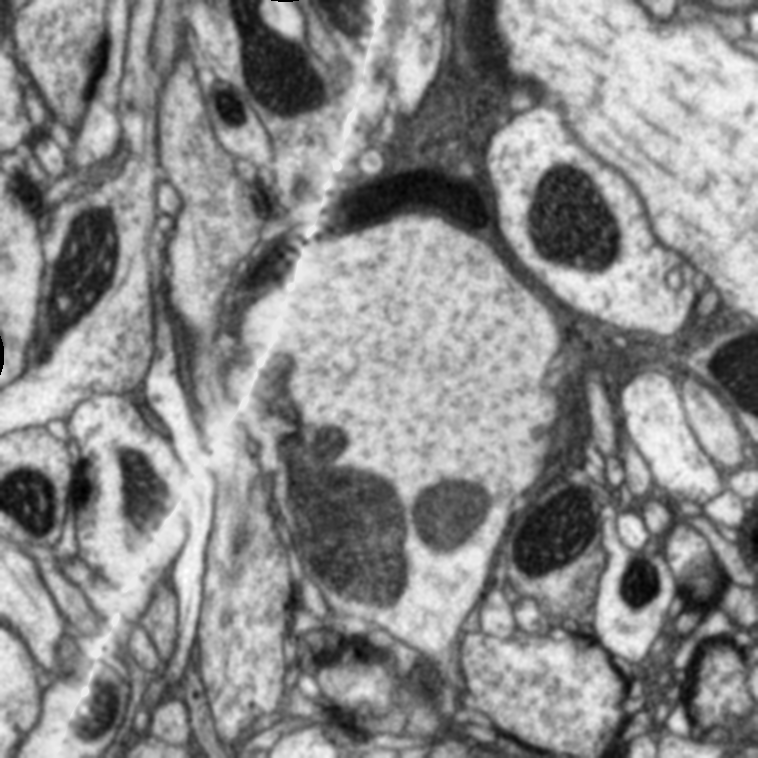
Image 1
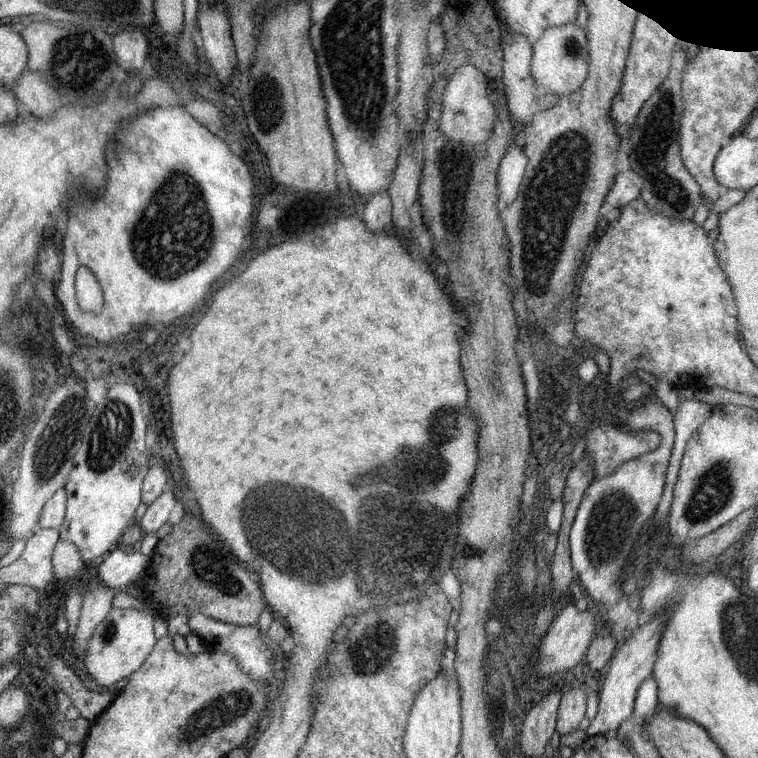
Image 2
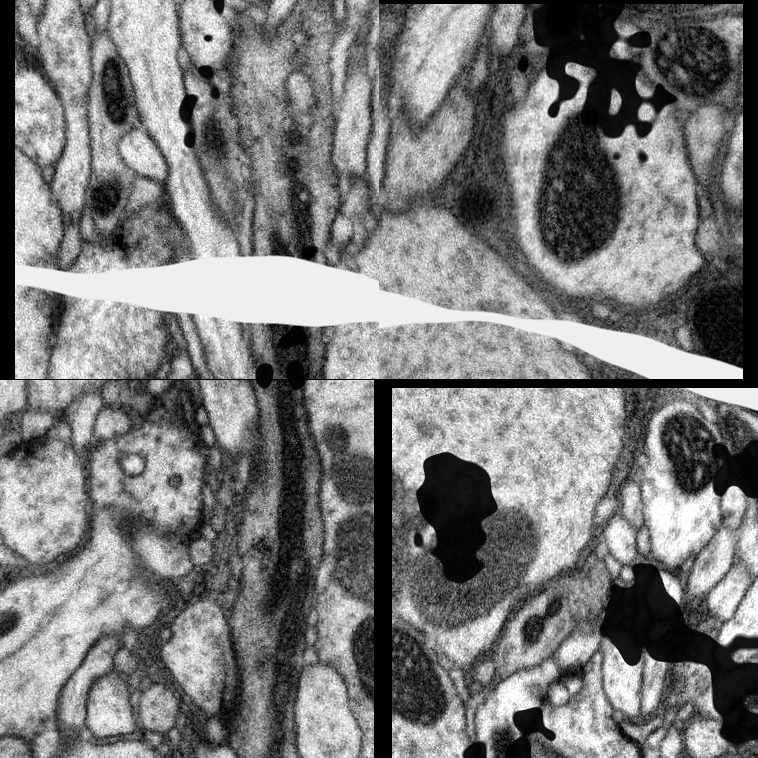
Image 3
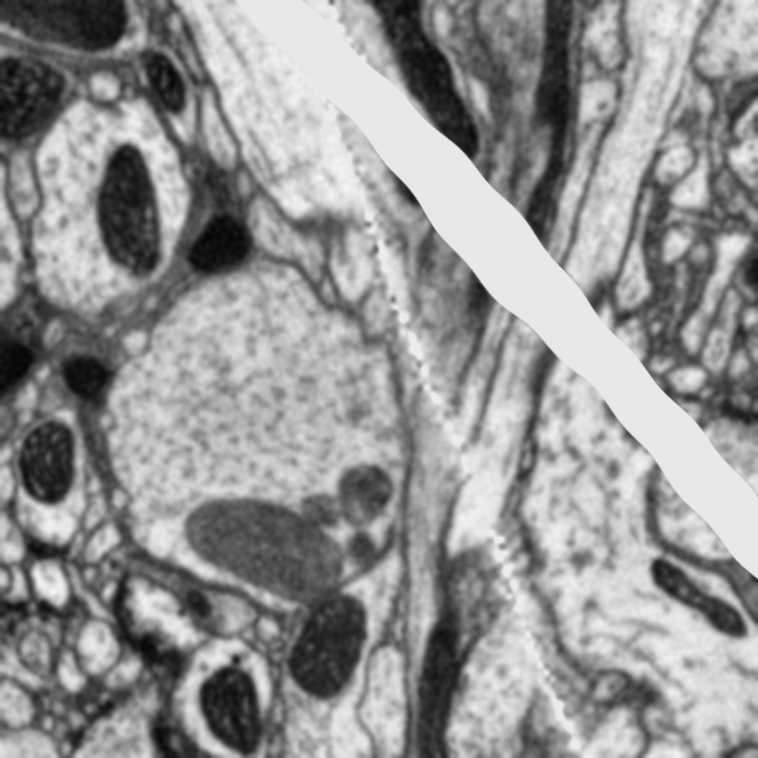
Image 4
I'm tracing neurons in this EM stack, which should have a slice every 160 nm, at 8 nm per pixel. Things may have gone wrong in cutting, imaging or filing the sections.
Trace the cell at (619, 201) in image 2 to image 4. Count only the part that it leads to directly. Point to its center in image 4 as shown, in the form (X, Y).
(668, 166)

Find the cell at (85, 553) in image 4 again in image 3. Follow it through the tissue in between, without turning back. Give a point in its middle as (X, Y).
(621, 540)

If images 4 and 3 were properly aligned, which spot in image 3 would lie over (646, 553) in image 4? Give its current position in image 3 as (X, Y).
(85, 547)

